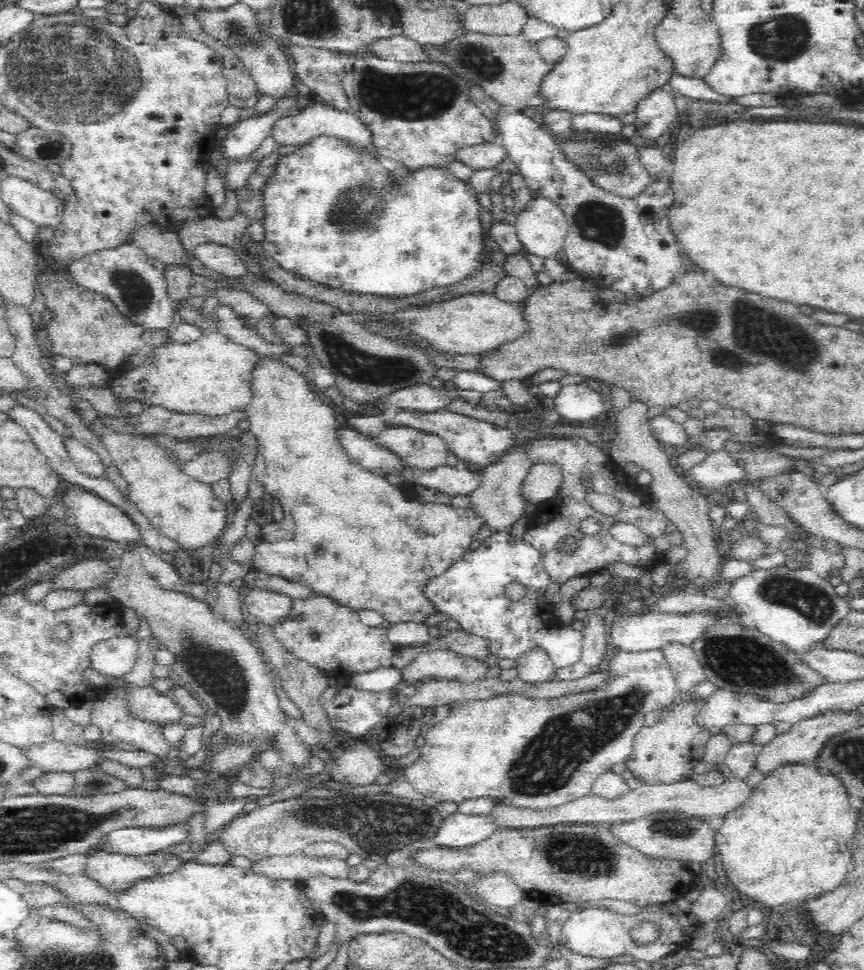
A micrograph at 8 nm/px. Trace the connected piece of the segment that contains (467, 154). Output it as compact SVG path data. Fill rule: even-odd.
M498 141L467 146L458 152L456 158L466 166L476 169L492 168L502 164L509 154L505 146Z

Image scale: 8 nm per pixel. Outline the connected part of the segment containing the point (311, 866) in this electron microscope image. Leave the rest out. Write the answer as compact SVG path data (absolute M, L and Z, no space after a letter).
M298 853L292 856L272 856L257 862L252 867L255 872L264 873L270 879L286 879L304 882L316 876L325 876L338 880L348 876L348 864L340 858L307 856Z

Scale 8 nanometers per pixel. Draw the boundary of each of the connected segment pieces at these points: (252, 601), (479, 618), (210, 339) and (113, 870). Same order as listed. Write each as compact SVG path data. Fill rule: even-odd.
M251 586L244 604L252 616L271 626L287 615L292 601L293 598L287 594Z
M510 531L492 532L480 546L471 549L456 564L450 565L444 574L432 578L424 593L426 597L436 605L436 610L445 613L456 620L461 628L466 632L481 636L488 640L489 653L494 654L496 658L509 658L516 660L522 656L530 647L542 647L553 660L555 668L566 668L574 666L580 656L582 656L583 642L581 639L581 630L577 630L572 625L566 625L560 628L547 628L546 623L539 617L537 604L544 596L550 578L544 569L541 554L526 542L524 537L512 536ZM516 582L526 587L526 594L517 601L512 601L506 597L505 590L508 584Z
M216 332L203 334L198 340L190 344L180 344L170 341L153 348L151 357L138 363L132 372L126 372L118 378L108 382L110 389L124 400L136 400L146 406L160 406L177 413L198 413L217 417L231 412L243 411L252 398L251 382L252 370L256 366L257 358L253 350L236 344L226 336Z
M100 848L89 854L84 874L102 883L106 889L117 891L128 888L137 880L170 874L180 868L180 849L171 854L125 856L120 852L109 852Z

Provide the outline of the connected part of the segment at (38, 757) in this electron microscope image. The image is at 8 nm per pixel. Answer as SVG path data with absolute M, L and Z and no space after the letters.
M56 740L22 748L22 754L33 764L43 767L45 773L74 774L100 759L99 751L94 748L56 742Z

